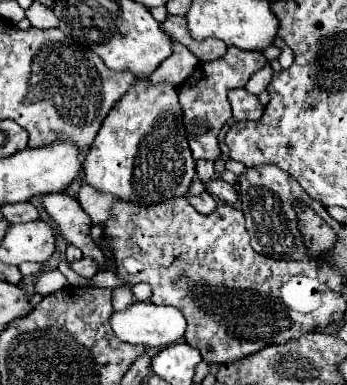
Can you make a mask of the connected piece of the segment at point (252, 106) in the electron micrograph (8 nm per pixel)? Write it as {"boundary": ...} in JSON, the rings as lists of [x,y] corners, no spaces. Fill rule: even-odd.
{"boundary":[[[236,88],[228,92],[230,104],[232,104],[232,116],[240,120],[260,120],[264,106],[258,102],[258,96],[250,94],[244,88]]]}

